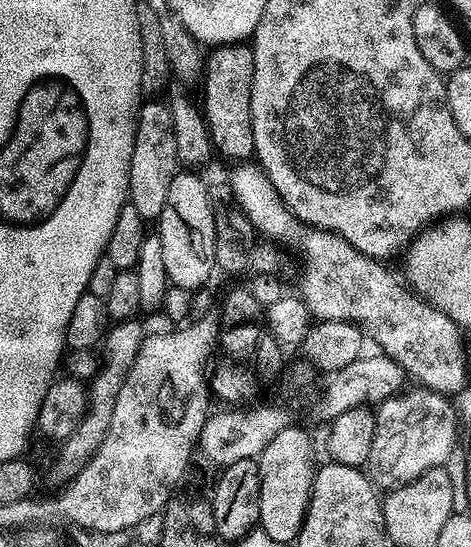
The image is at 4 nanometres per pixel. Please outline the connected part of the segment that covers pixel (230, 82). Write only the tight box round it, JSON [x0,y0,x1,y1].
[202,43,255,161]

